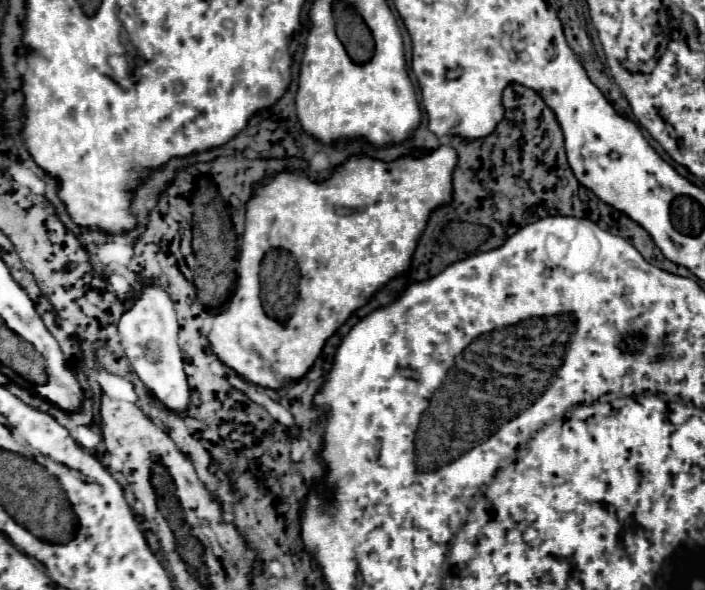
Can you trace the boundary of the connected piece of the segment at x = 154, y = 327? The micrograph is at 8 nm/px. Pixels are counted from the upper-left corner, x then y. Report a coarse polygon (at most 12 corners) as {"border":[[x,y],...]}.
{"border":[[145,286],[119,320],[133,372],[173,414],[191,388],[167,292]]}

